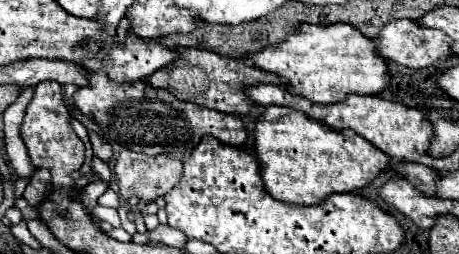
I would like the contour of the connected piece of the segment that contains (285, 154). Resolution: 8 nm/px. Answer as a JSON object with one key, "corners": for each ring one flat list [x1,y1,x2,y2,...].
{"corners":[[267,107,255,121,253,139,263,185,277,201,313,205,329,193,365,187,389,165,389,157,355,131,333,131,289,107]]}

